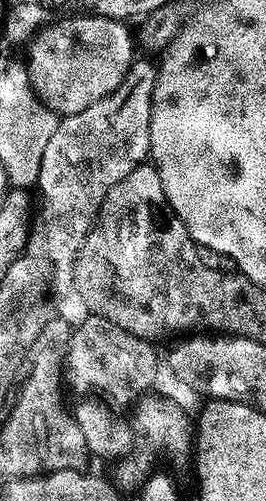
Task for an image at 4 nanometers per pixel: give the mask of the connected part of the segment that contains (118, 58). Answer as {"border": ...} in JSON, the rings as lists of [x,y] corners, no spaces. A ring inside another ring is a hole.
{"border":[[[67,18],[64,22],[52,21],[43,27],[26,47],[27,58],[25,65],[31,73],[31,86],[35,93],[47,103],[57,114],[66,116],[85,112],[89,104],[97,104],[105,96],[112,94],[114,90],[127,78],[133,65],[131,58],[131,46],[133,50],[133,30],[126,21],[118,18]]]}

